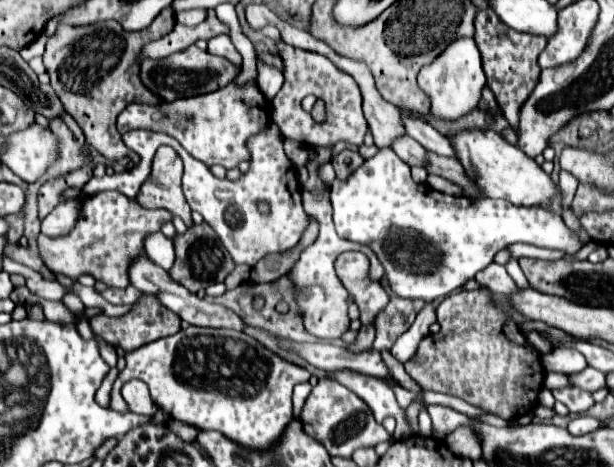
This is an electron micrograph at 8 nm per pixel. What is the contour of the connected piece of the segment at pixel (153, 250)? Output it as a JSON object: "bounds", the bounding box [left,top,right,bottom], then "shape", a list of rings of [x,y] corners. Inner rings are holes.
{"bounds":[143,232,175,270],"shape":[[[153,232],[153,234],[147,234],[143,242],[145,242],[143,246],[145,246],[149,258],[155,264],[163,266],[165,270],[169,270],[173,266],[175,250],[173,250],[173,242],[167,236],[163,236],[161,232]]]}

